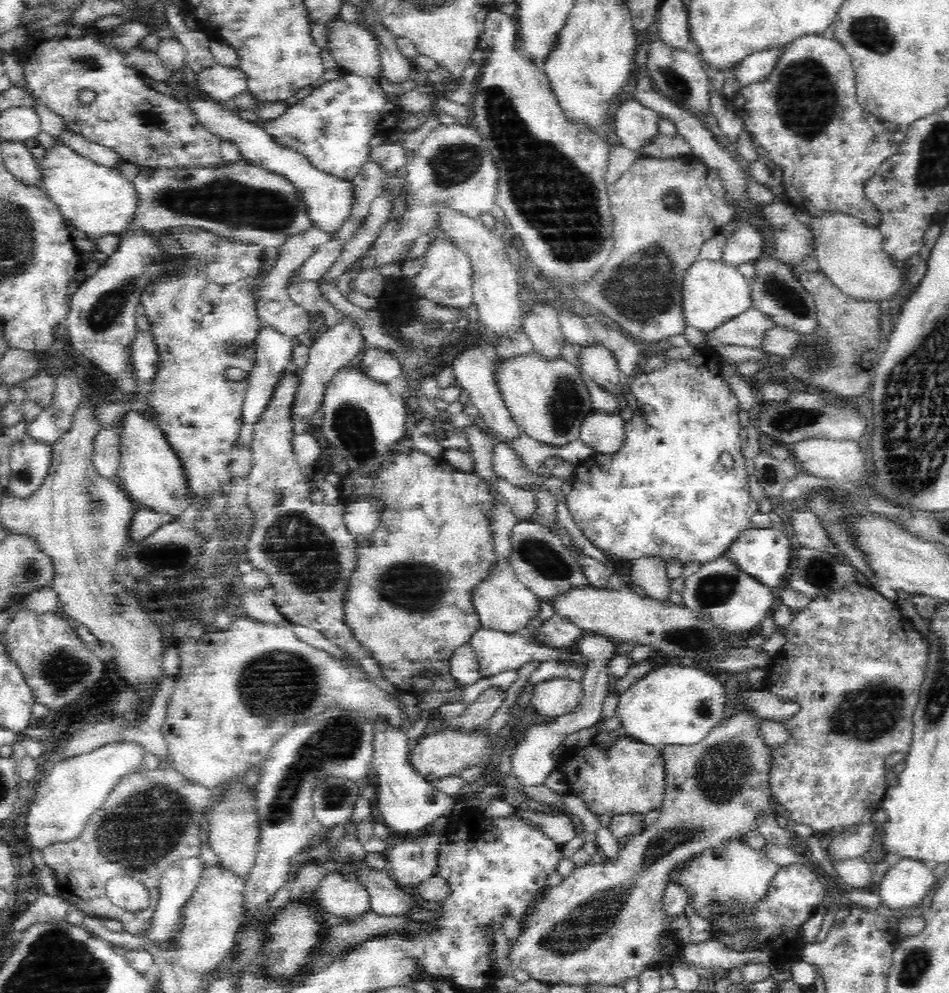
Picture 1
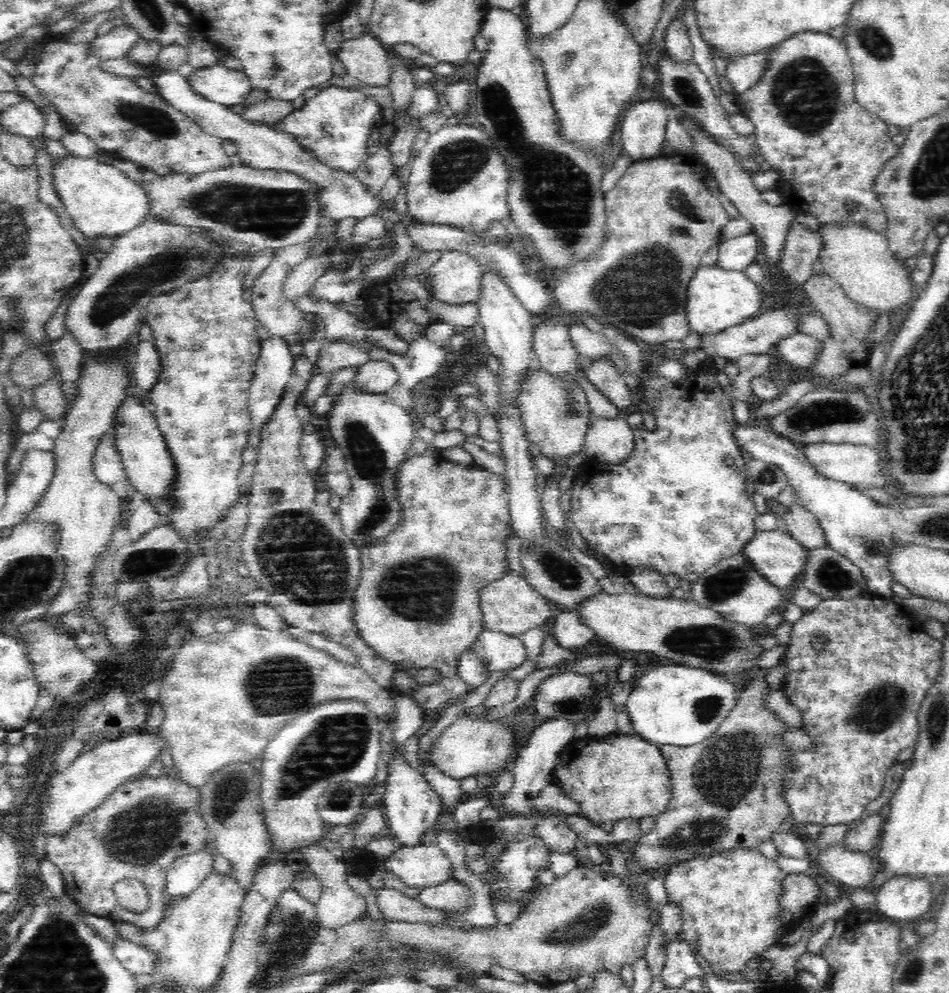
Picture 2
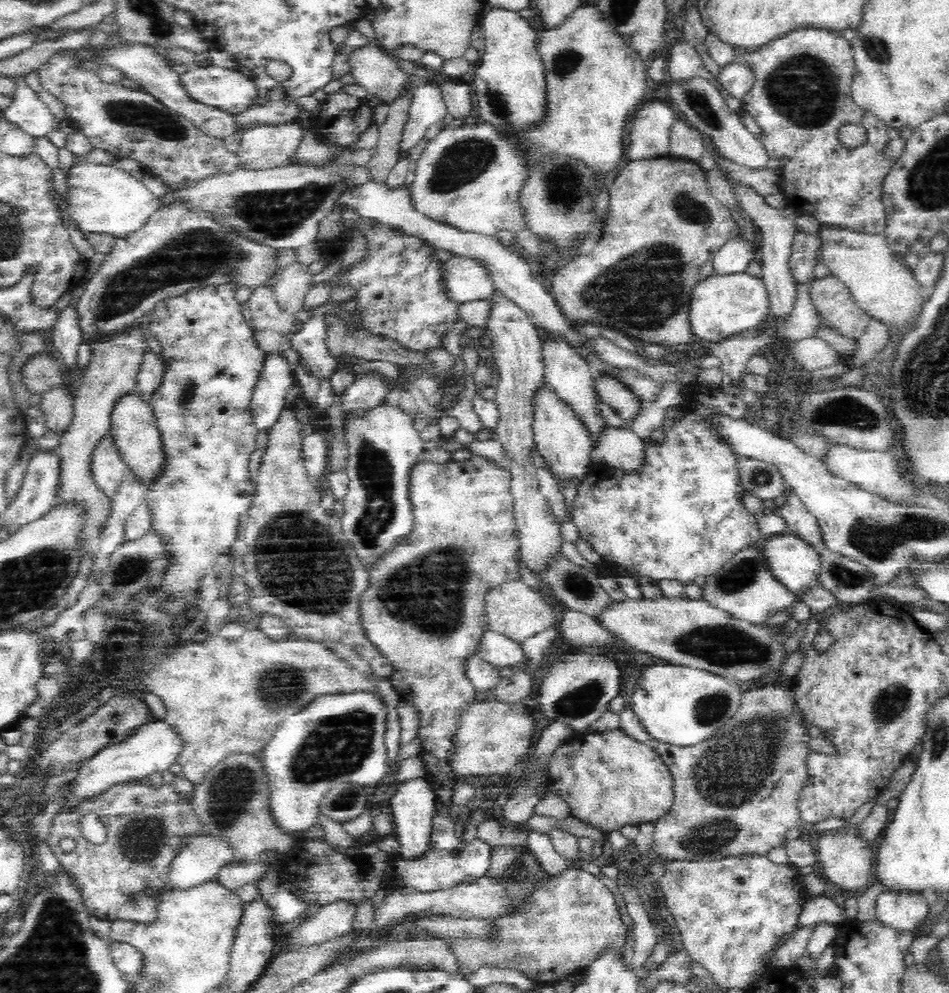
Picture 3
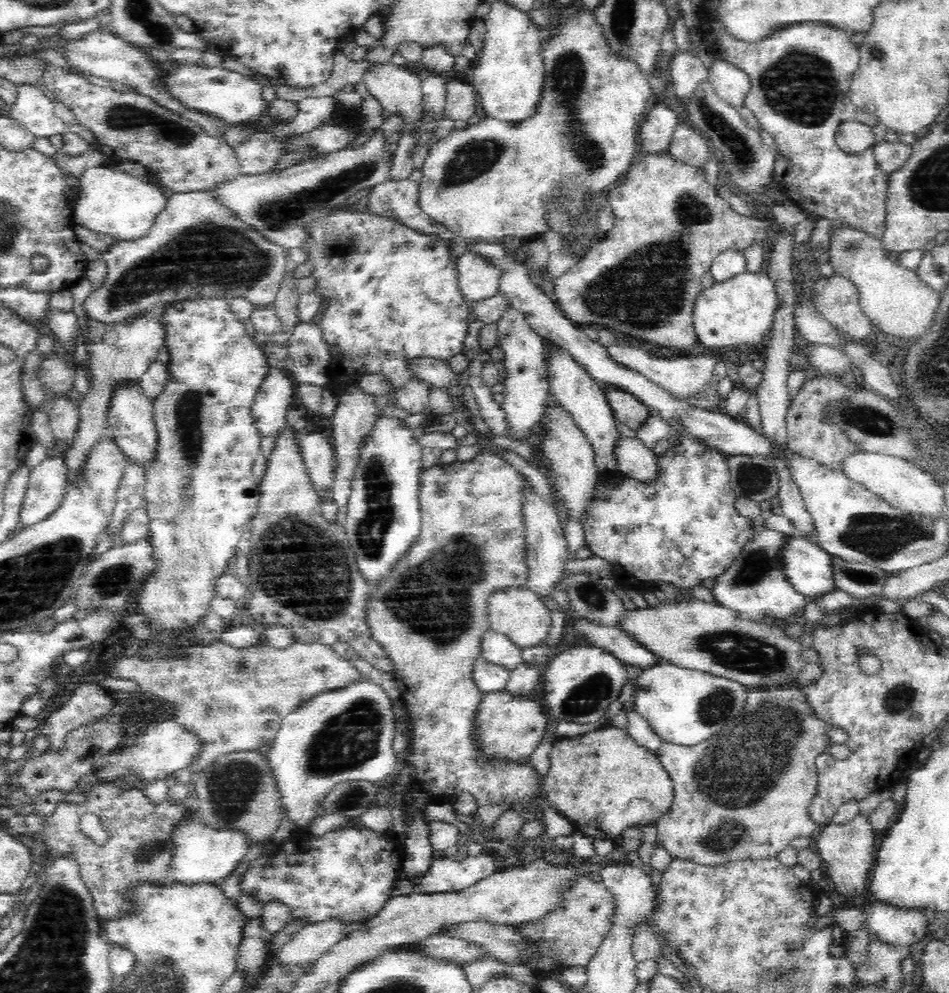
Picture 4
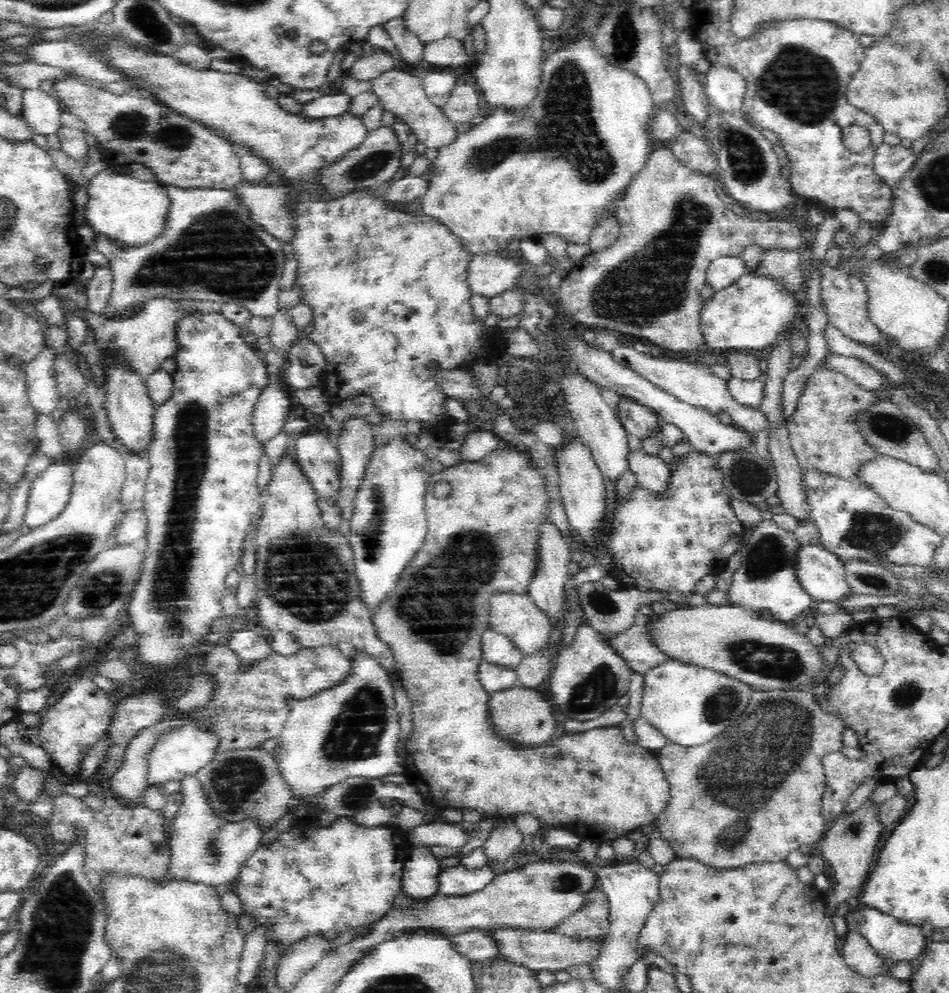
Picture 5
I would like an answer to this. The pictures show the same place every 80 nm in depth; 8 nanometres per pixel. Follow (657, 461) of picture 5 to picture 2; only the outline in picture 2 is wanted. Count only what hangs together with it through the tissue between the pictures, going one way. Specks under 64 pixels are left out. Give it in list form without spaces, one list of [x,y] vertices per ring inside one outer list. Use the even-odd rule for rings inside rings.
[[[626,417],[593,418],[590,421],[584,450],[589,461],[600,461],[608,465],[625,463],[635,449],[634,433]]]

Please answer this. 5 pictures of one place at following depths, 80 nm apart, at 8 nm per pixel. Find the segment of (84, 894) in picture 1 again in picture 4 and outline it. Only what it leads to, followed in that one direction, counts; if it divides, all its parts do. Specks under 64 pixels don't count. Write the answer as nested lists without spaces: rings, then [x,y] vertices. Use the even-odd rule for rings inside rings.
[[[96,783],[91,788],[90,792],[86,794],[87,802],[85,804],[81,805],[80,803],[72,803],[68,800],[60,800],[55,808],[55,811],[49,817],[47,817],[45,821],[46,828],[44,836],[46,836],[46,842],[48,842],[48,846],[50,846],[50,848],[54,848],[54,850],[56,850],[60,856],[68,856],[68,854],[72,854],[72,856],[77,860],[77,864],[80,865],[83,881],[89,888],[91,895],[94,897],[94,906],[98,916],[102,921],[122,918],[122,916],[124,916],[124,912],[126,912],[126,901],[124,901],[124,898],[126,898],[126,888],[128,888],[128,884],[132,884],[132,882],[151,882],[152,884],[162,885],[169,881],[169,865],[173,857],[174,848],[172,841],[170,841],[170,834],[172,833],[172,830],[175,830],[175,825],[177,822],[180,822],[180,820],[186,816],[186,804],[172,805],[167,798],[161,804],[154,805],[149,799],[146,799],[142,791],[143,785],[140,787],[136,786],[133,789],[122,789],[122,787],[118,786],[116,783]],[[84,814],[96,814],[96,816],[98,816],[103,829],[106,831],[106,833],[108,833],[108,838],[105,844],[98,845],[91,837],[83,834],[80,829],[80,818],[81,816],[84,816]]]

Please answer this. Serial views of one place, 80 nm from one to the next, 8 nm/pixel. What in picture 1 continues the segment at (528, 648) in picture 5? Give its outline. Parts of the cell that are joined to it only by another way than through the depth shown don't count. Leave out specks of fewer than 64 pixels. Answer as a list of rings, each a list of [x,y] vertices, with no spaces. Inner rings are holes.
[[[499,560],[490,578],[484,580],[480,586],[476,586],[473,596],[474,607],[476,607],[477,615],[480,616],[481,628],[508,634],[518,634],[522,629],[528,628],[528,624],[540,616],[541,602],[542,599],[539,596],[520,582],[512,565]]]

